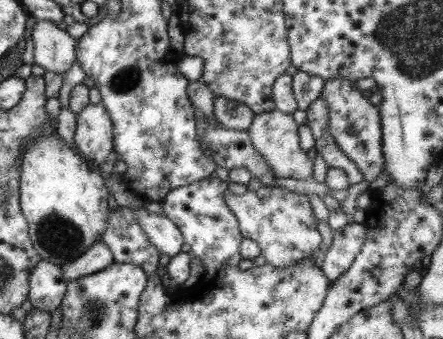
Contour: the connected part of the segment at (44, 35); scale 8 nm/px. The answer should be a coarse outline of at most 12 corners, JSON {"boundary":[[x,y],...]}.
{"boundary":[[37,21],[33,64],[66,73],[75,61],[75,39],[52,21]]}

